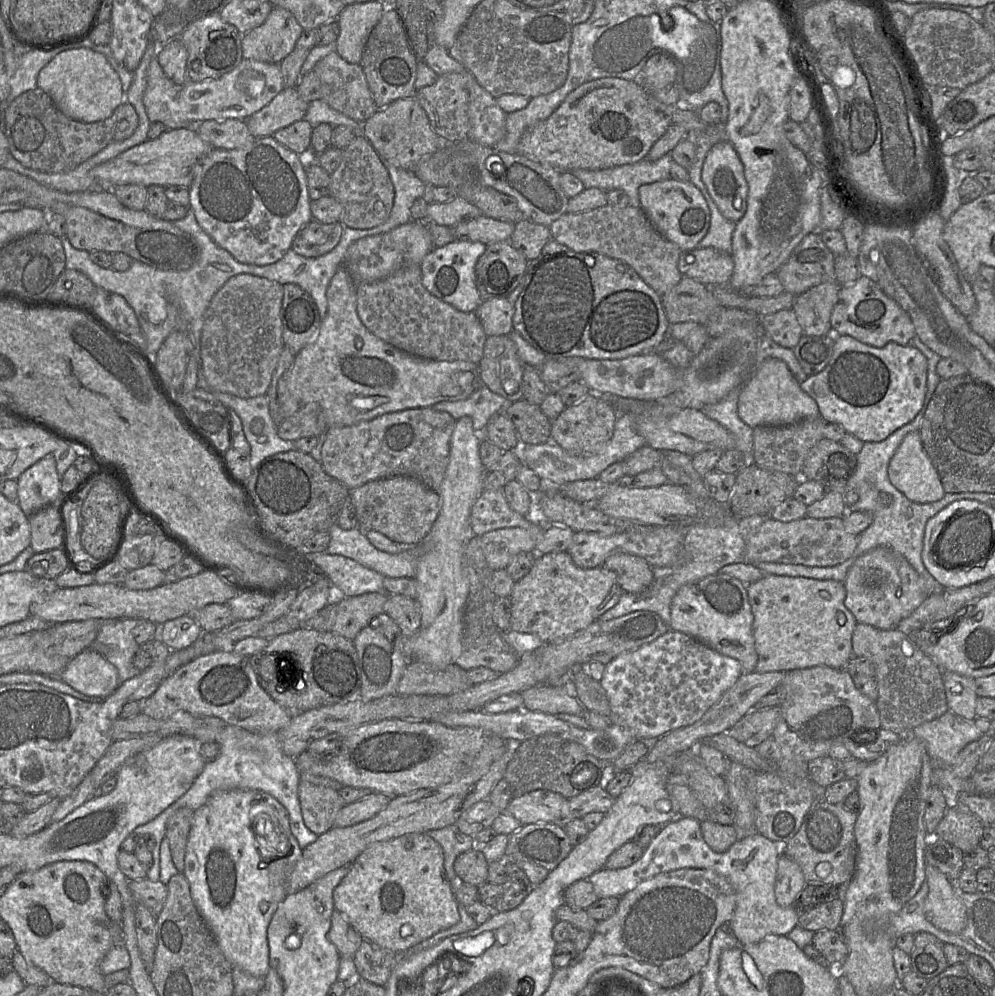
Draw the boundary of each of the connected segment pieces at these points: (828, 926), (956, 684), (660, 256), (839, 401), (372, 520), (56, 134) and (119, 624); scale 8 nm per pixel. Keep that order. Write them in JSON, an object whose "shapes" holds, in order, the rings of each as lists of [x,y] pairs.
{"shapes":[[[[836,898],[800,912],[798,925],[806,930],[836,930],[844,911],[844,902]]],[[[945,670],[942,679],[949,710],[965,720],[975,720],[978,695],[974,690],[974,679]]],[[[605,205],[579,213],[565,213],[549,225],[552,239],[574,252],[596,252],[631,266],[643,281],[663,295],[681,278],[678,260],[682,252],[654,228],[641,207]]],[[[834,335],[833,354],[826,367],[814,376],[800,383],[801,389],[813,398],[819,408],[819,416],[826,423],[835,423],[841,425],[848,434],[852,434],[863,442],[880,442],[890,436],[893,432],[911,422],[921,410],[925,395],[927,392],[927,373],[928,363],[923,353],[912,345],[899,345],[895,342],[889,342],[881,348],[876,348],[862,343],[849,335]]],[[[392,476],[369,481],[349,491],[355,508],[358,528],[377,531],[390,540],[414,546],[430,532],[438,516],[441,498],[419,480],[409,476]]],[[[40,88],[15,98],[5,111],[4,134],[9,152],[24,167],[44,172],[69,172],[94,156],[113,141],[116,115],[105,120],[84,123],[65,116],[48,94]]],[[[132,618],[106,620],[89,647],[117,668],[120,684],[141,672],[133,664],[139,649],[132,635],[136,625],[137,619]]]]}

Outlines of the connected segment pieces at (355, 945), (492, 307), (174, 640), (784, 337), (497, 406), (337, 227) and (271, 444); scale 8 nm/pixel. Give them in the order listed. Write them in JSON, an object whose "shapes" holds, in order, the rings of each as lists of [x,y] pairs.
{"shapes":[[[[334,910],[331,916],[331,928],[328,938],[334,944],[341,957],[351,958],[354,957],[364,940],[346,917],[337,910]]],[[[518,286],[507,298],[489,299],[478,306],[475,313],[488,337],[509,335],[513,331],[517,291]]],[[[180,616],[159,625],[159,639],[171,650],[180,650],[191,645],[202,629],[191,616]]],[[[792,309],[763,316],[762,333],[780,346],[790,349],[793,349],[803,336],[802,327]]],[[[480,385],[468,398],[458,401],[442,401],[431,406],[436,411],[449,413],[456,421],[468,416],[472,419],[473,429],[484,431],[491,419],[500,412],[505,413],[509,401],[492,392],[487,386]]],[[[312,219],[298,231],[291,249],[306,258],[322,256],[338,244],[342,228],[341,222],[322,224]]],[[[216,390],[210,391],[227,409],[234,410],[239,416],[245,438],[250,445],[252,470],[271,455],[296,450],[295,441],[283,440],[278,436],[278,426],[271,418],[266,394],[240,398]]]]}

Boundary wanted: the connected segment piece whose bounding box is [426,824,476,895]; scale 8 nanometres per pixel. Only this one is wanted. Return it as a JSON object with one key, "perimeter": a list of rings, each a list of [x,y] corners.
{"perimeter":[[[455,824],[441,829],[429,830],[426,834],[442,847],[444,869],[455,895],[459,888],[459,877],[454,870],[454,861],[461,853],[476,846],[475,837],[464,834]]]}

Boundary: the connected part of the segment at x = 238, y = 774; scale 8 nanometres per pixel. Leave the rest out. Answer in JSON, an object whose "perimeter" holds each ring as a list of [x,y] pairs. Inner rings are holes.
{"perimeter":[[[230,724],[218,731],[215,739],[215,742],[220,745],[218,757],[206,763],[188,792],[173,803],[174,810],[170,815],[184,807],[195,811],[217,792],[235,789],[259,790],[273,796],[287,810],[291,832],[302,849],[313,843],[318,835],[309,830],[303,821],[298,798],[299,771],[295,766],[294,758],[286,755],[282,750],[278,733],[255,734]]]}

